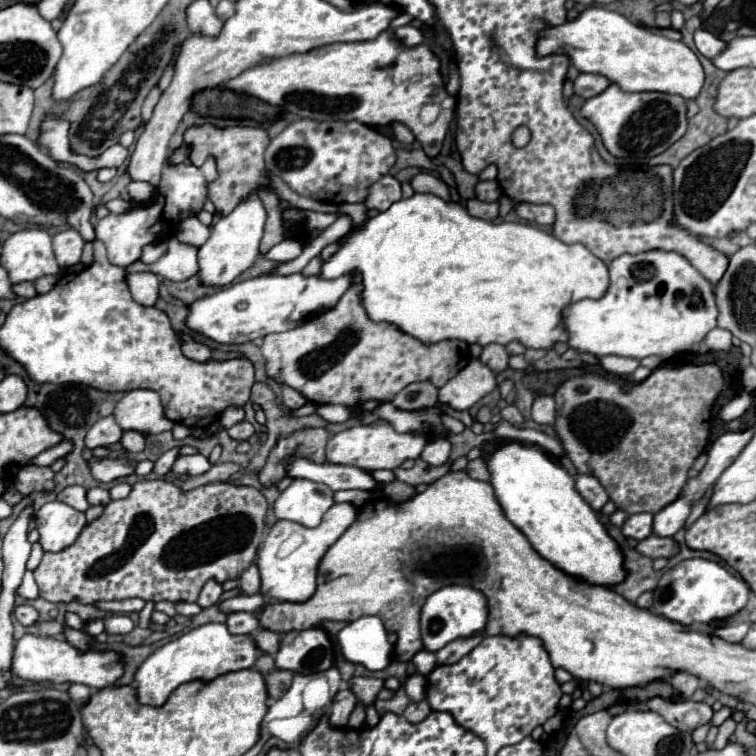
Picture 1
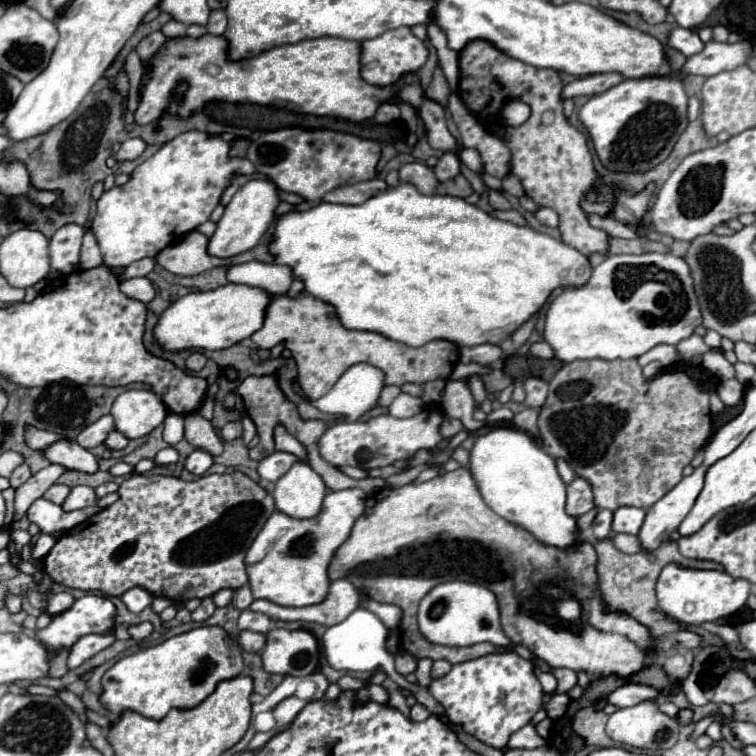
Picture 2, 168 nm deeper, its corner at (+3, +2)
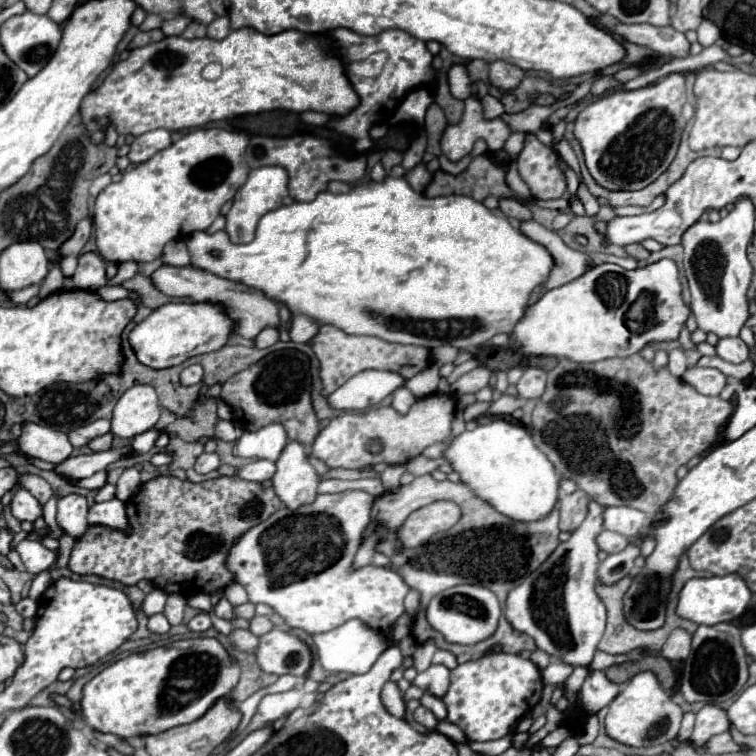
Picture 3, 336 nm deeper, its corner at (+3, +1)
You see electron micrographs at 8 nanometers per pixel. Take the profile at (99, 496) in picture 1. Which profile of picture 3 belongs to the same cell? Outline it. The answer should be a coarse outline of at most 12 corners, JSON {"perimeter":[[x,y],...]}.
{"perimeter":[[59,498],[59,528],[81,538],[87,532],[87,500]]}

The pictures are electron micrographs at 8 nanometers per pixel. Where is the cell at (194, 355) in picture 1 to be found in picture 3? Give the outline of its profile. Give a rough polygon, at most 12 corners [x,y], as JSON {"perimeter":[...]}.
{"perimeter":[[199,364],[187,366],[179,382],[183,386],[199,384],[203,368]]}

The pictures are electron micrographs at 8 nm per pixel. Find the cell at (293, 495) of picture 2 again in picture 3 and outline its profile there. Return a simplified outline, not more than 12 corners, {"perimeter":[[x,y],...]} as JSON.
{"perimeter":[[291,440],[271,484],[287,508],[315,500],[319,474]]}

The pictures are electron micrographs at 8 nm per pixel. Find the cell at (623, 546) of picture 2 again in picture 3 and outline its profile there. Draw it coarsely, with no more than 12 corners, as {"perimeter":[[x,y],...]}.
{"perimeter":[[603,530],[597,536],[599,550],[611,554],[627,546],[621,534]]}

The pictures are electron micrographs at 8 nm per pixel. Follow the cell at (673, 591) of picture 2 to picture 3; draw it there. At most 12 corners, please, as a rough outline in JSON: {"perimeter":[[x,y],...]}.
{"perimeter":[[737,574],[693,578],[677,614],[715,626],[739,618],[751,590]]}

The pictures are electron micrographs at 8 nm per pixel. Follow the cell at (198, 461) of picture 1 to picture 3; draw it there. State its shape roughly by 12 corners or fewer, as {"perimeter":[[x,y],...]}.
{"perimeter":[[203,452],[195,470],[207,474],[219,468],[219,454]]}

